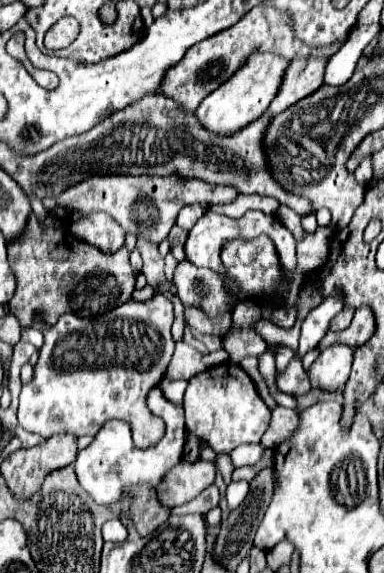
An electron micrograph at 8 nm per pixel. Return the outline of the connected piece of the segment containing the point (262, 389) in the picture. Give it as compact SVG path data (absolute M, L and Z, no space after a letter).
M247 357L240 362L240 366L251 377L255 385L257 385L259 395L263 397L263 401L267 403L267 407L273 411L273 409L277 407L277 401L275 401L275 399L273 399L273 395L269 393L269 387L267 387L265 379L259 372L258 361L255 360L254 357Z

